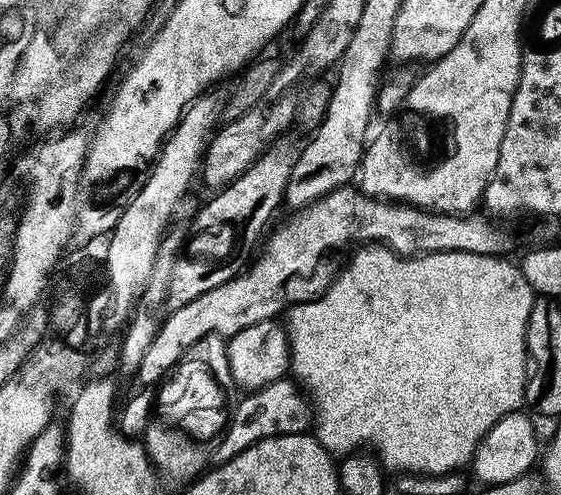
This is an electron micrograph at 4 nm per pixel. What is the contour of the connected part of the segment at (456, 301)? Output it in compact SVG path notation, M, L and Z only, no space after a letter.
M362 244L353 251L354 255L346 262L346 267L338 274L338 279L331 281L327 285L324 293L308 302L299 302L289 307L290 315L284 319L284 329L289 337L289 369L294 372L292 375L293 381L300 387L301 393L308 399L309 409L312 411L312 434L317 438L318 443L324 447L331 455L345 456L351 452L357 451L359 448L368 448L364 446L371 446L373 453L376 455L377 461L381 463L387 470L394 470L393 472L408 472L414 474L449 474L457 471L465 461L466 463L471 459L474 449L478 441L486 434L488 427L491 427L494 422L499 422L501 418L513 415L513 410L518 405L523 405L523 398L525 396L526 384L528 379L528 353L526 348L526 325L529 320L529 313L532 312L533 302L536 299L533 288L528 284L528 280L524 280L521 269L517 265L514 266L510 262L505 262L502 256L495 256L492 254L469 254L468 252L456 252L449 250L448 252L436 252L435 254L419 254L417 256L407 256L398 254L394 250L390 250L387 246L380 246L377 244Z

